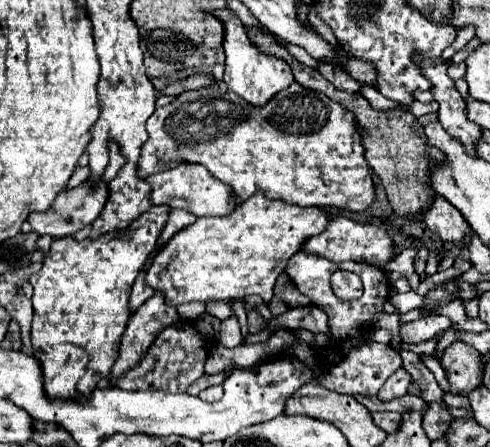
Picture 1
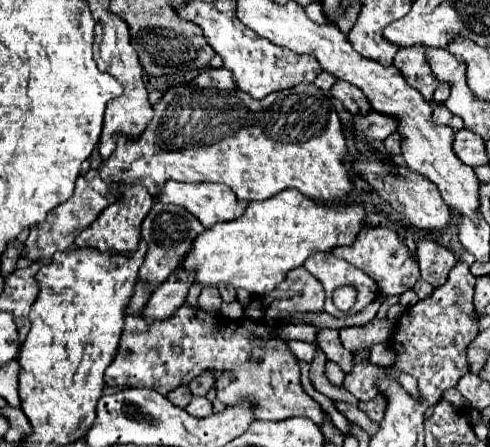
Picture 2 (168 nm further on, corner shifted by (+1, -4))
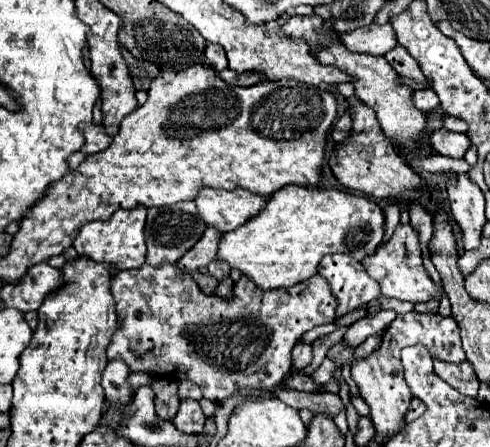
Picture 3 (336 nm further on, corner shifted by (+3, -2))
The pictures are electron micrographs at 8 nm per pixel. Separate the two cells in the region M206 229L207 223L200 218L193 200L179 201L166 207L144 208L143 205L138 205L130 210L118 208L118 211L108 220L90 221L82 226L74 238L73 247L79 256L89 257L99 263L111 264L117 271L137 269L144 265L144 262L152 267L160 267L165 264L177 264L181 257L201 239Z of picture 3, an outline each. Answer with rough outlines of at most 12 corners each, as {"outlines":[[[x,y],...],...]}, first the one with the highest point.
{"outlines":[[[193,200],[147,208],[146,263],[177,264],[207,223]],[[118,208],[74,238],[79,256],[117,271],[146,262],[147,208]]]}

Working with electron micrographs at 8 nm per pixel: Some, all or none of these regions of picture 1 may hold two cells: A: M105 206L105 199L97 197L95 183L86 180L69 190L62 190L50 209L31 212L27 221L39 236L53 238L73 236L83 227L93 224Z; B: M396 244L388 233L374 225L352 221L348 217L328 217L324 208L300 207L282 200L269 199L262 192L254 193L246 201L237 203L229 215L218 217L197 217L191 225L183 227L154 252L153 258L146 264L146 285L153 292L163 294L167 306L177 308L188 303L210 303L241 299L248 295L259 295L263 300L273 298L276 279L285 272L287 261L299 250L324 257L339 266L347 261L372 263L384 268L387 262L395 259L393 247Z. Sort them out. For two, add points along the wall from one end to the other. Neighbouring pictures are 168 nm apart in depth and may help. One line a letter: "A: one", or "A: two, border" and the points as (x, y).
A: one
B: two, border (329, 218), (325, 228), (317, 234), (310, 236), (301, 245), (302, 249)

